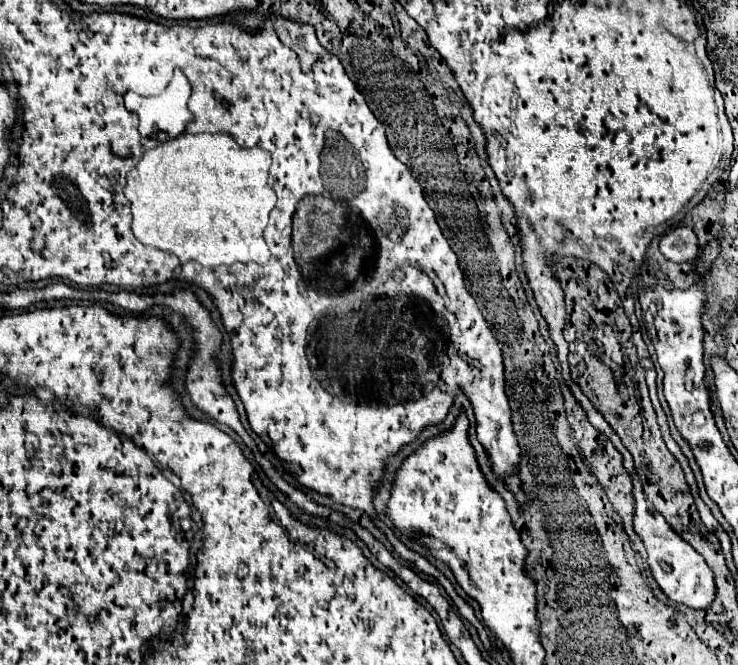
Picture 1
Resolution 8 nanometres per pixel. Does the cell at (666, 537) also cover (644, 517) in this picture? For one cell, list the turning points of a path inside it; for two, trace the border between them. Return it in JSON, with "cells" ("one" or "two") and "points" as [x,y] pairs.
{"cells":"one","points":[[656,526]]}

